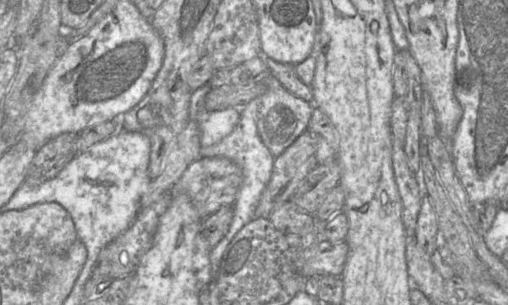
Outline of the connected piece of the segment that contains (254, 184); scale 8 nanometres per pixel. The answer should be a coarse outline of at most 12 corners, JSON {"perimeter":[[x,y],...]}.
{"perimeter":[[261,97],[201,157],[237,164],[242,184],[226,235],[210,251],[213,279],[238,231],[255,218],[274,165],[257,132]]}

